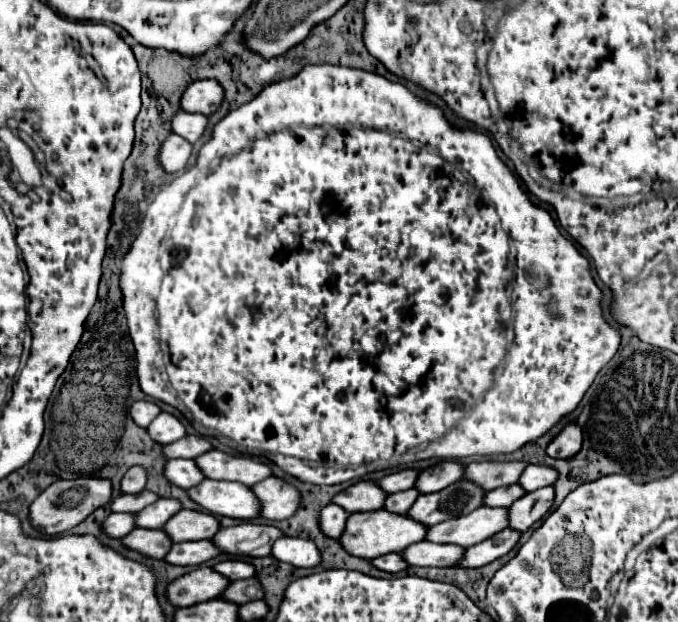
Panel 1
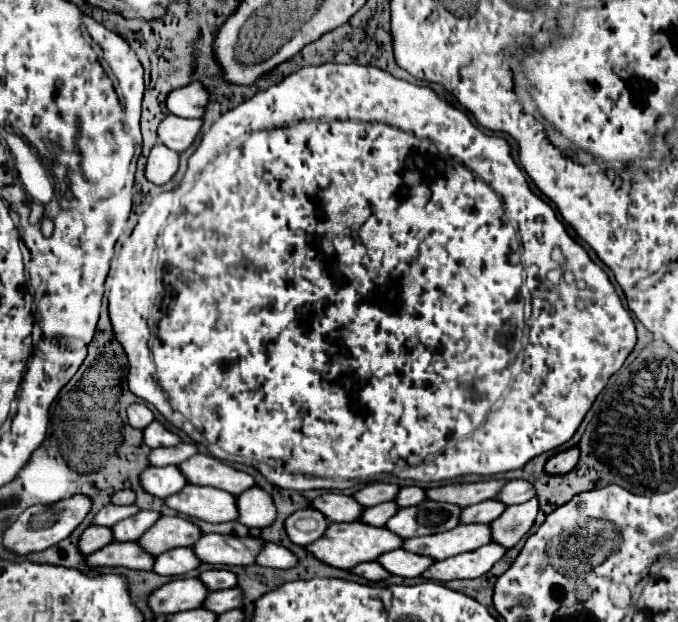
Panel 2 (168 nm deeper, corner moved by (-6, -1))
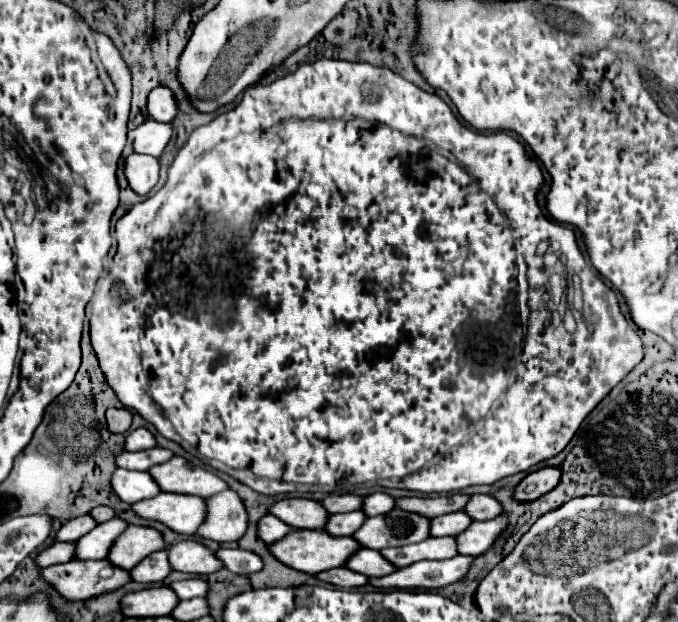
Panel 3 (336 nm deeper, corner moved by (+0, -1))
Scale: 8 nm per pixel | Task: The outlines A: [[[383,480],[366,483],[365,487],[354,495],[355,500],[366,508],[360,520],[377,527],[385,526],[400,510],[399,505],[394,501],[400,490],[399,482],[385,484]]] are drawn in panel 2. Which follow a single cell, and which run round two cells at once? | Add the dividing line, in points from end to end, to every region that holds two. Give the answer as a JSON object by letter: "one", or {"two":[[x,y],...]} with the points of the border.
{"A":{"two":[[393,501],[377,503],[366,509]]}}

